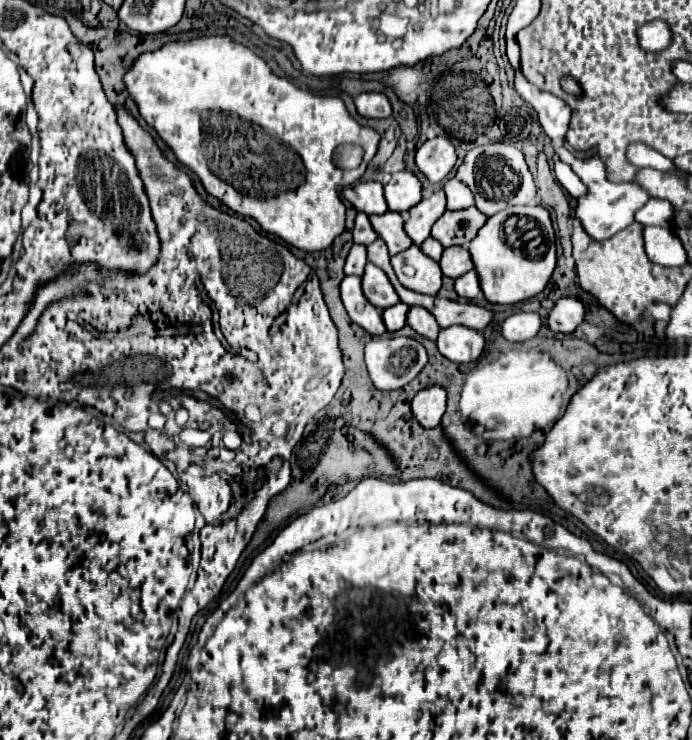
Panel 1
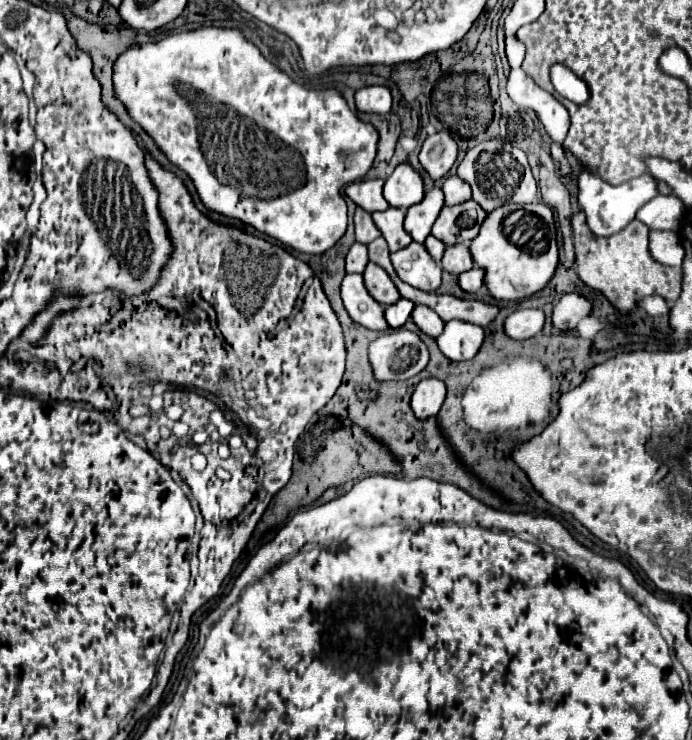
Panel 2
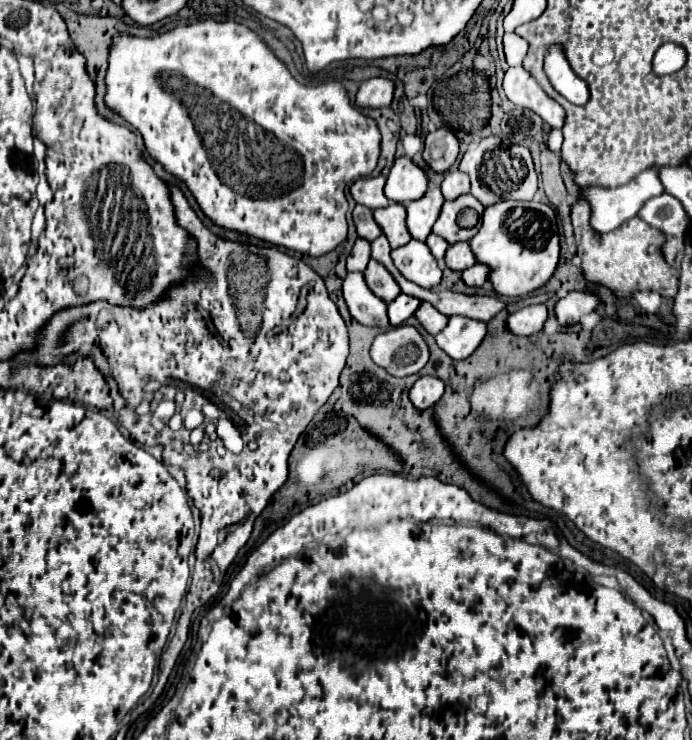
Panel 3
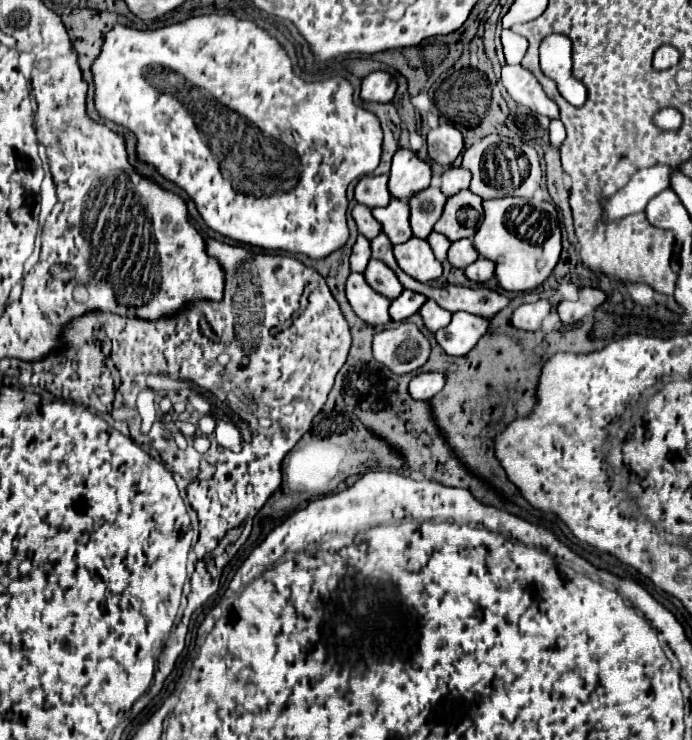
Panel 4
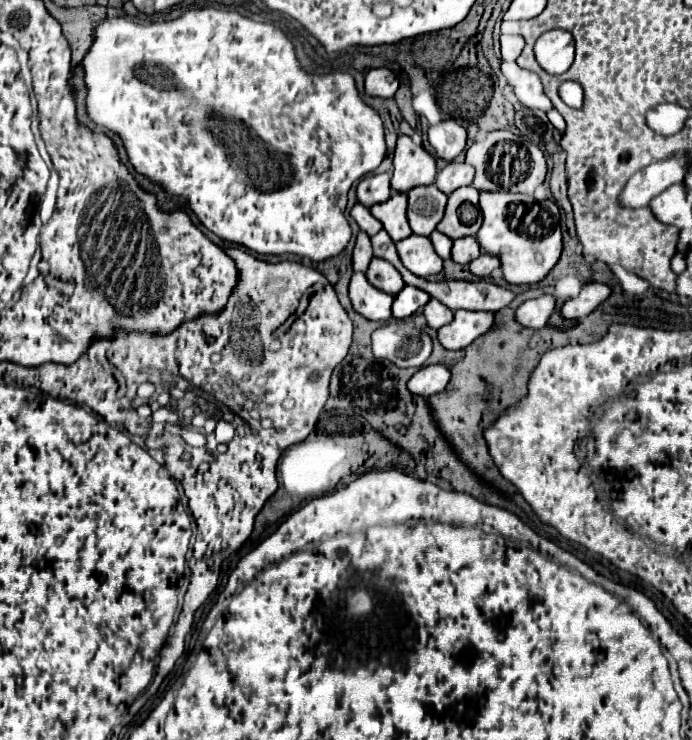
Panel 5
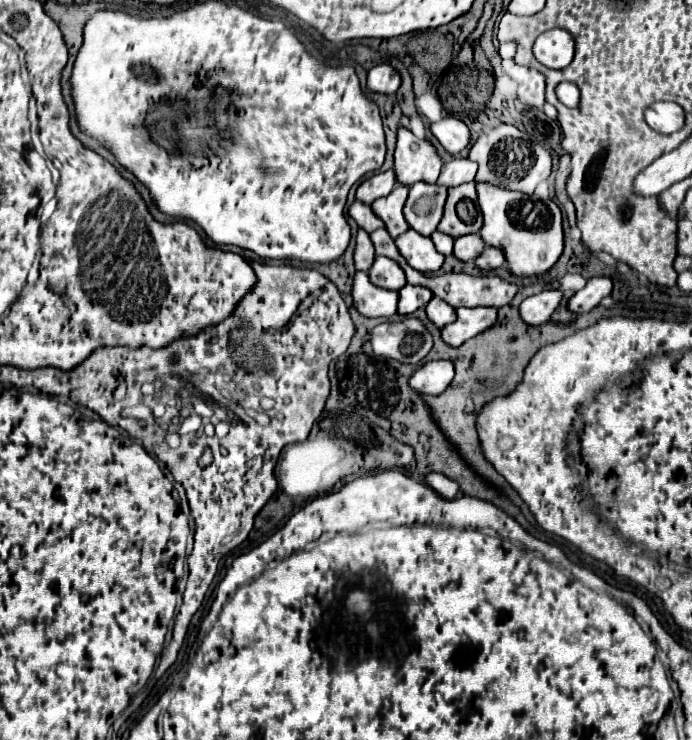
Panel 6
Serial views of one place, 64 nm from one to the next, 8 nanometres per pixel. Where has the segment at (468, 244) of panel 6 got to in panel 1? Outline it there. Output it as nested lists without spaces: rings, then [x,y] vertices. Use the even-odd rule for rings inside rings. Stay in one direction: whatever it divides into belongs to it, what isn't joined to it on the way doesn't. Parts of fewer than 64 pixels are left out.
[[[452,246],[446,248],[442,258],[440,258],[440,268],[444,276],[450,278],[458,278],[462,274],[466,274],[468,270],[474,268],[474,262],[470,258],[470,252],[464,246]]]

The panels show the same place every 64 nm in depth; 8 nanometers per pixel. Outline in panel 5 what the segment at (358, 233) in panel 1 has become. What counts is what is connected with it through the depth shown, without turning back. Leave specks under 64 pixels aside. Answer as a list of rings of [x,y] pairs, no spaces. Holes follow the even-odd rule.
[[[356,202],[354,208],[350,210],[350,216],[356,220],[356,224],[360,226],[360,230],[364,230],[368,236],[374,236],[378,230],[382,230],[382,222],[378,222],[372,214],[370,208],[366,208],[364,204]]]

